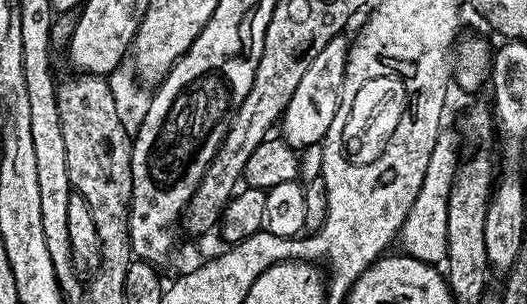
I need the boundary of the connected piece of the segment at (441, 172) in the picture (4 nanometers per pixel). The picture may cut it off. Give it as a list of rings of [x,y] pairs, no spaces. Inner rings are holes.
[[[443,132],[438,135],[436,148],[432,148],[432,156],[428,160],[426,179],[400,231],[401,249],[421,262],[442,264],[446,261],[448,196],[460,161],[460,142],[457,137],[455,138],[449,132]]]

